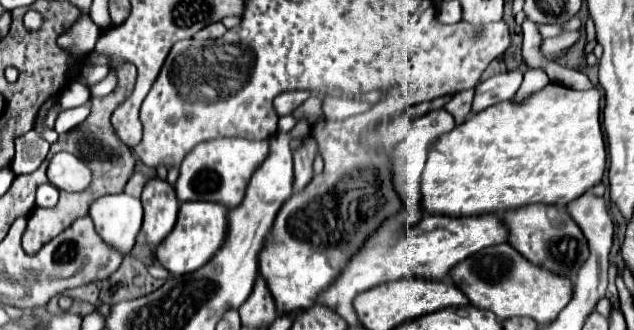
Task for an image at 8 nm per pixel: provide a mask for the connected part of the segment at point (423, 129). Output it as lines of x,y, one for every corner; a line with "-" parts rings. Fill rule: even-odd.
431,110
427,112
425,116
417,118
413,122
413,128
409,132
409,136
395,148
393,152
393,166
395,166
395,174
399,174
399,192
403,192
403,200
405,200
405,206
407,208
421,208
421,190
419,190
419,176
423,172
423,166
425,166
425,160
427,160
427,154
429,154
429,148
431,144
451,132
451,128
455,126
453,122
453,116
447,112
447,110

